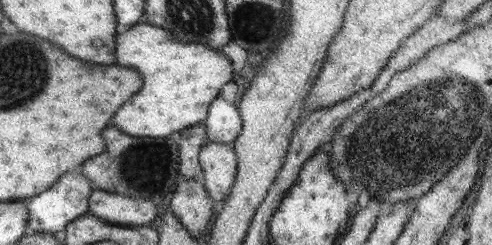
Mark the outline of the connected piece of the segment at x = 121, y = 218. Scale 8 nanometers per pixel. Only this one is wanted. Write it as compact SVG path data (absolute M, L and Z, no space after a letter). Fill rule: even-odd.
M102 189L90 194L89 213L102 221L126 227L148 226L158 215L153 199L108 193Z

